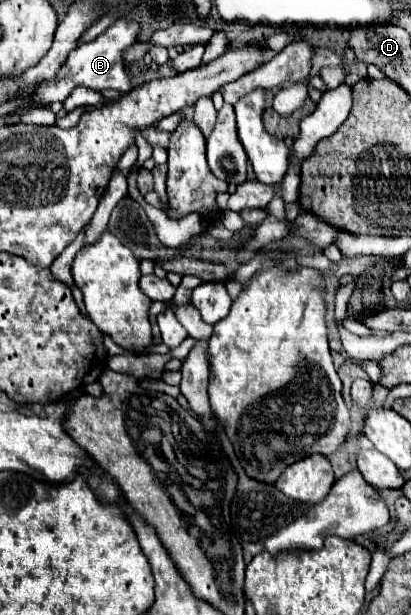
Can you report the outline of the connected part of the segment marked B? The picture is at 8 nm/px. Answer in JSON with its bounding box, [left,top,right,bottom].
[29,19,141,107]

